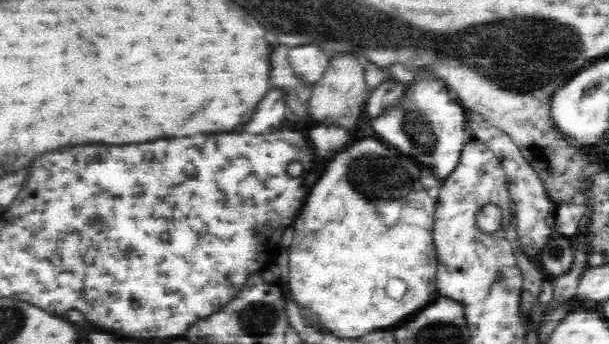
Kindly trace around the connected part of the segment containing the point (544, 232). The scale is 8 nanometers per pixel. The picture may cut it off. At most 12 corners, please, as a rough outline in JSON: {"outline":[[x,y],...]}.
{"outline":[[465,109],[473,138],[503,165],[520,250],[538,254],[557,209],[507,132]]}

